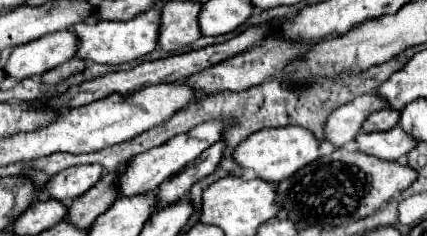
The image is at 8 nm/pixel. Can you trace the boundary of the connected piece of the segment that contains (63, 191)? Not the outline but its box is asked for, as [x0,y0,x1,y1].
[44,165,104,203]

